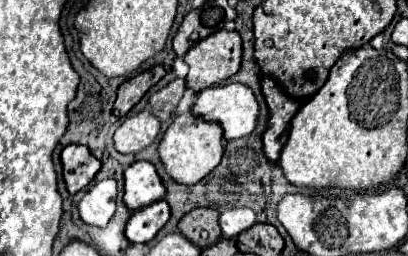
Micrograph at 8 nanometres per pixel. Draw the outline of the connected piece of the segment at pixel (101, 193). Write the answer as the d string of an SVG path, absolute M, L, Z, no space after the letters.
M114 178L96 182L78 204L80 218L90 226L104 228L116 212L116 196L118 184Z

